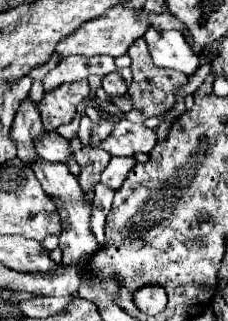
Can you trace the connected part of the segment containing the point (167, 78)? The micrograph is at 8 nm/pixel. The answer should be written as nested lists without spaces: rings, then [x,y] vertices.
[[[138,38],[128,56],[132,58],[134,82],[128,90],[134,108],[144,110],[146,116],[158,116],[174,108],[178,90],[188,82],[188,76],[178,70],[166,70],[150,62],[150,52],[144,38]]]

